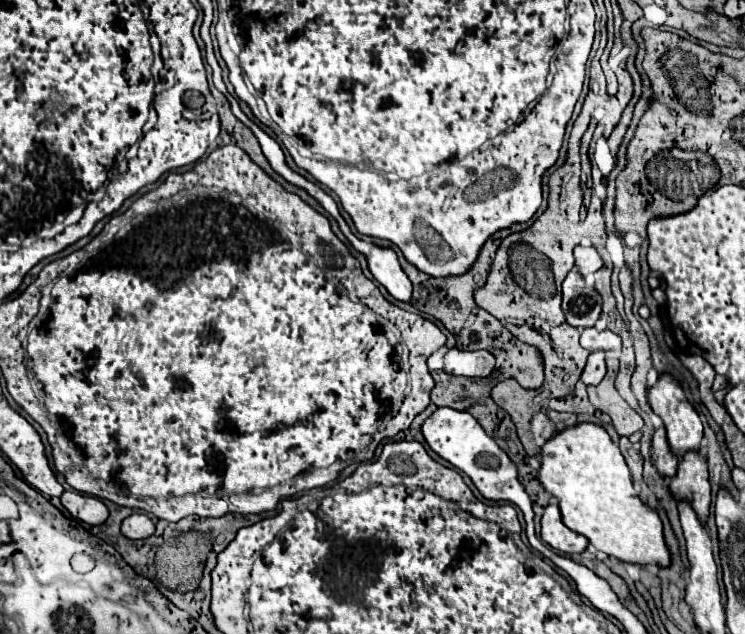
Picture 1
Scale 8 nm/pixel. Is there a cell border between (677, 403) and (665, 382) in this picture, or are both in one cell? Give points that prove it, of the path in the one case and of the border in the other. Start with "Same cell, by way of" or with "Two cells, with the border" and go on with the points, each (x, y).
Same cell, by way of (674, 401)

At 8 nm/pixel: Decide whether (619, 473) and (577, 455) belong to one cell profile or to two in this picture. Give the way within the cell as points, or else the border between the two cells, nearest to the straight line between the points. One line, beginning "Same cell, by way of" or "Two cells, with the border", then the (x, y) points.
Same cell, by way of (598, 459)

